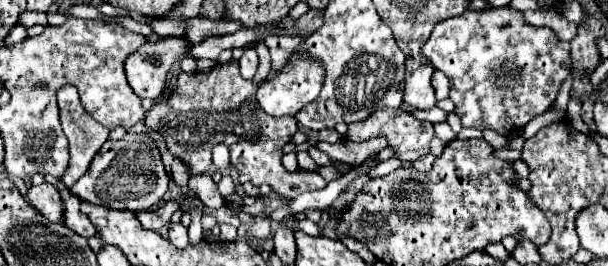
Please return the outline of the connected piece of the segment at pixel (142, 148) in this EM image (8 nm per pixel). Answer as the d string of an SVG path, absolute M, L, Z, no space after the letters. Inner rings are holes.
M127 133L123 139L105 141L99 153L95 155L87 173L71 187L71 191L81 199L93 205L103 205L111 209L129 209L129 211L147 211L159 207L167 191L169 177L161 161L161 153L155 141L147 133ZM125 173L129 183L121 183Z

